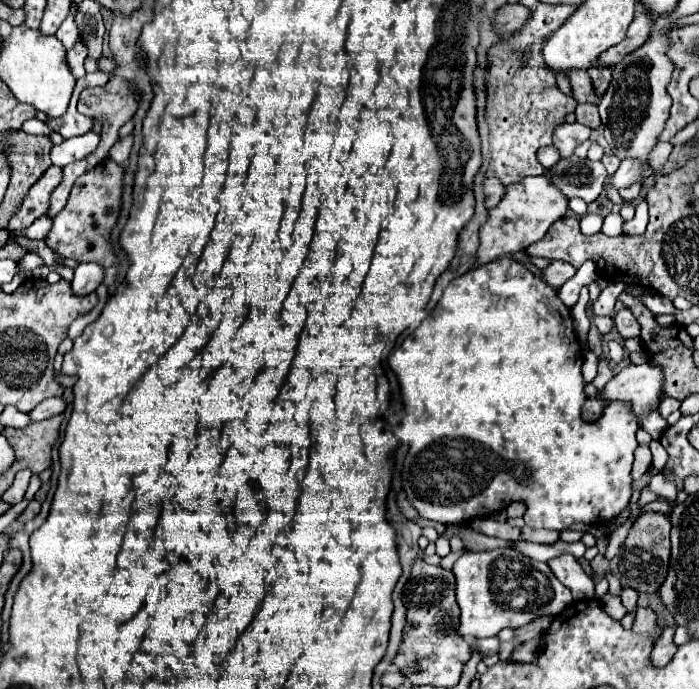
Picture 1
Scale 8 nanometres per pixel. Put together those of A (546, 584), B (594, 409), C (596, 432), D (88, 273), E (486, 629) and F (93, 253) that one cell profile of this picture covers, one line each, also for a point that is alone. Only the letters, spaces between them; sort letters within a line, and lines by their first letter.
A E
B
C
D
F

